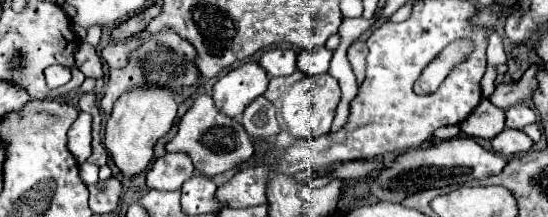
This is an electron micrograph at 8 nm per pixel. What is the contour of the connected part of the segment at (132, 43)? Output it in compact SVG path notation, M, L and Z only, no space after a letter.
M133 38L133 40L127 40L127 42L121 42L121 44L111 44L107 48L103 48L101 52L101 58L105 60L105 64L109 68L123 68L129 60L129 54L141 44L141 38Z

